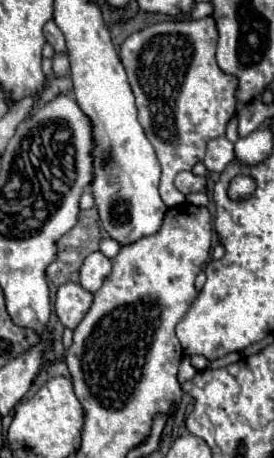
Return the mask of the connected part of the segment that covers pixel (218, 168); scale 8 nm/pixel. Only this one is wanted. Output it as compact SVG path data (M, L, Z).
M220 136L220 138L214 138L208 142L204 166L210 172L222 172L234 158L236 158L234 156L234 144L226 136Z

